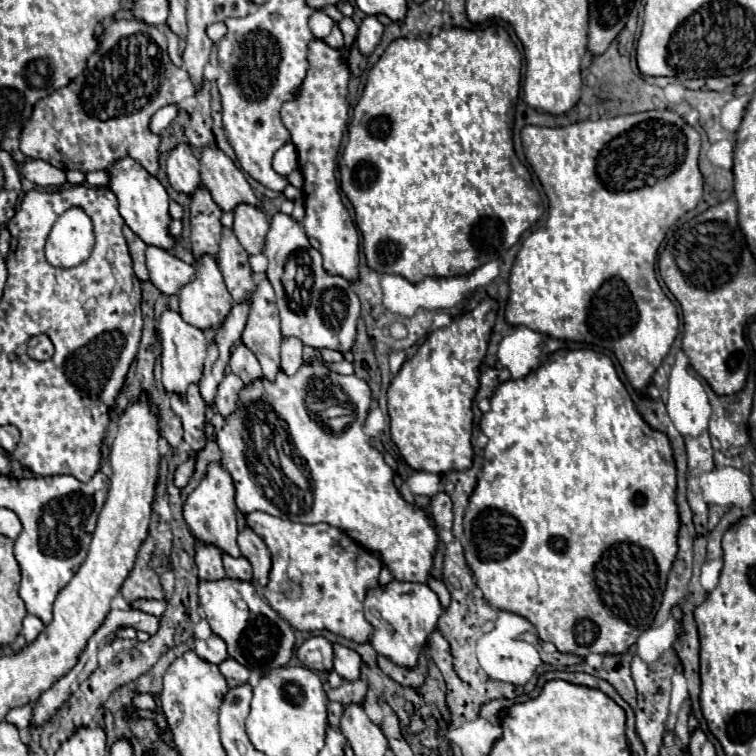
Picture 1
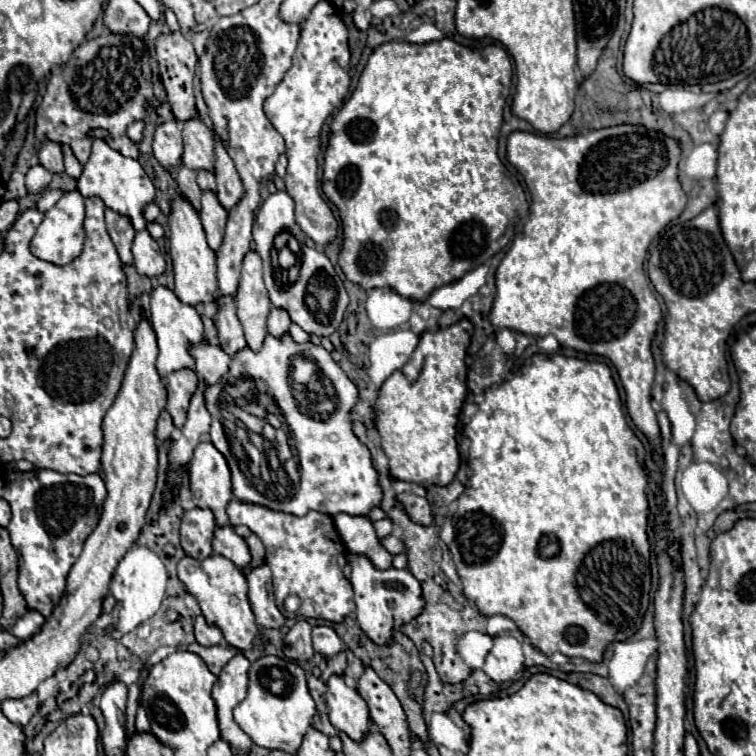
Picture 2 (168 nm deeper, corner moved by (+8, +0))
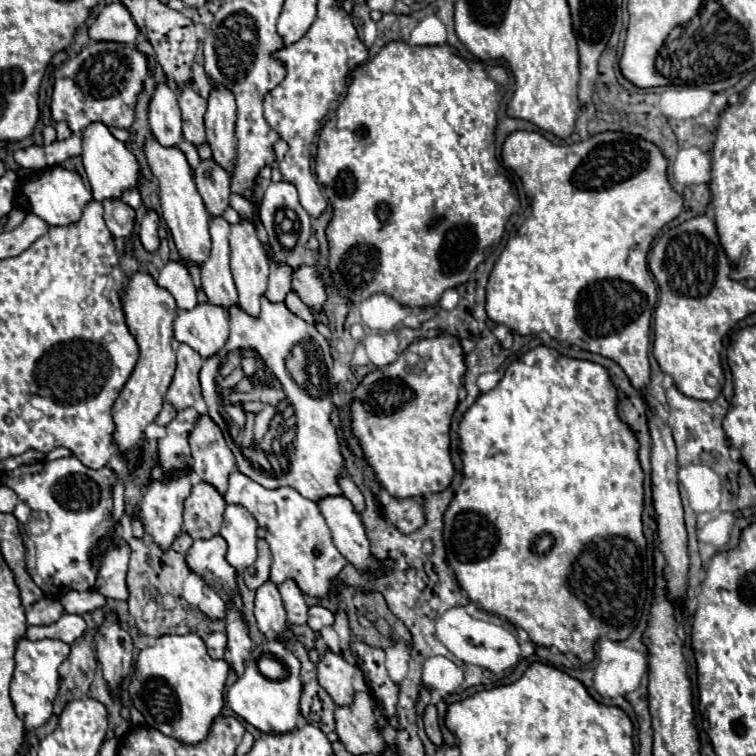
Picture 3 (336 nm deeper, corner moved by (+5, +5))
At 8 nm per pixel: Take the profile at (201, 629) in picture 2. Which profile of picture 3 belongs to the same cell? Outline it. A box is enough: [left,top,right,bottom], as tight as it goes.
[199,586,225,620]

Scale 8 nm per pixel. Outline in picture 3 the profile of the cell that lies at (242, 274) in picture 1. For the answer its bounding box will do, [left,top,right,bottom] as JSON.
[195,158,231,216]

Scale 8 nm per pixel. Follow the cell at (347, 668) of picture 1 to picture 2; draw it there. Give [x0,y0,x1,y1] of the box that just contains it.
[312,627,344,659]

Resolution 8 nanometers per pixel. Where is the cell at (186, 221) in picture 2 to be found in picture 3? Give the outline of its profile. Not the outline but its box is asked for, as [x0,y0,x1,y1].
[143,138,209,264]

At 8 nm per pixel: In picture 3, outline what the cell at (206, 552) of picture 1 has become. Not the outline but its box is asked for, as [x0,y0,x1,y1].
[183,482,227,538]

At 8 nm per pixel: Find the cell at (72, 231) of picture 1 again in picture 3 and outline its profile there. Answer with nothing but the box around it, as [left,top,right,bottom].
[15,166,93,226]

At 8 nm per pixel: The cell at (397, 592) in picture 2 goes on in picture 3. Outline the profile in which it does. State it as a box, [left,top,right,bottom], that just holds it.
[317,494,381,572]

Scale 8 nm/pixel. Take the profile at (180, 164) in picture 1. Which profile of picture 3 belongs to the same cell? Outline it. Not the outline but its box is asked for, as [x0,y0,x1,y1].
[149,82,183,146]

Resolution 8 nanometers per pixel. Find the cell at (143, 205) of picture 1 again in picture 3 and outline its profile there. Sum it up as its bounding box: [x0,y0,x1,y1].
[81,122,139,200]

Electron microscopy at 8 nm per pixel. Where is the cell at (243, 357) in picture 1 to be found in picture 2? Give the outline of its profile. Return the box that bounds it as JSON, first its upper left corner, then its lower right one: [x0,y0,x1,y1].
[214,299,246,357]

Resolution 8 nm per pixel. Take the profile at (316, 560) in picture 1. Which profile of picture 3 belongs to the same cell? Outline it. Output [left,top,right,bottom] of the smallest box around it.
[225,470,347,596]

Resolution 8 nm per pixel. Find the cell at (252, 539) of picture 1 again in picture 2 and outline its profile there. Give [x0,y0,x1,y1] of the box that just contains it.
[246,563,284,627]

